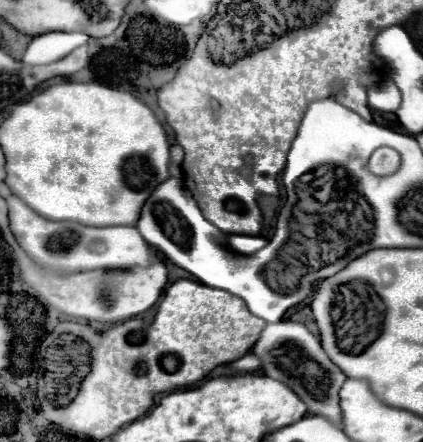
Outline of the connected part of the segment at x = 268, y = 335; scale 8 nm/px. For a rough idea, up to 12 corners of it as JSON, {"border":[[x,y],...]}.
{"border":[[268,323],[254,345],[268,377],[342,425],[346,375],[306,325]]}

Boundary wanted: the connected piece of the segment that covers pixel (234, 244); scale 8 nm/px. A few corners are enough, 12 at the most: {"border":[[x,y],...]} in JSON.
{"border":[[228,235],[228,245],[250,255],[268,243],[264,237]]}

